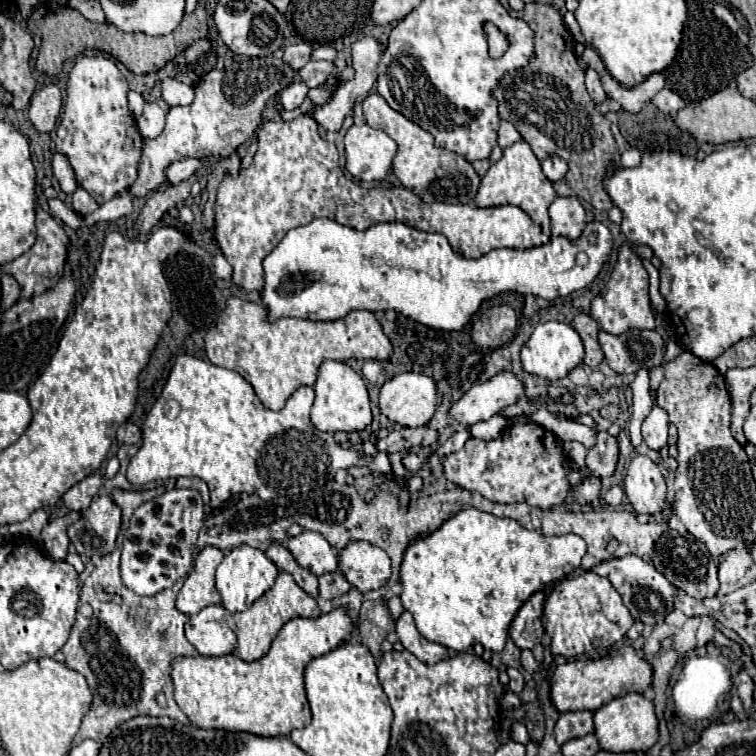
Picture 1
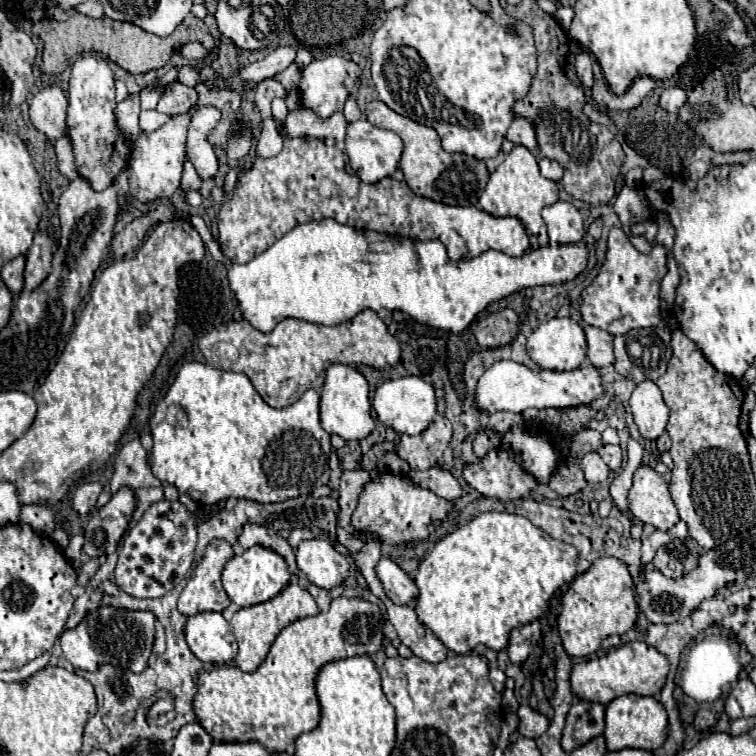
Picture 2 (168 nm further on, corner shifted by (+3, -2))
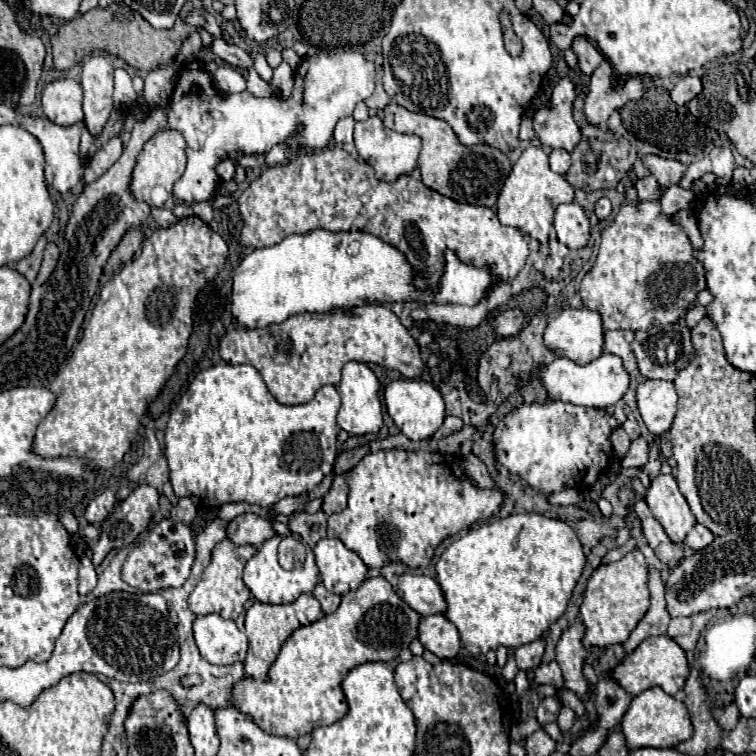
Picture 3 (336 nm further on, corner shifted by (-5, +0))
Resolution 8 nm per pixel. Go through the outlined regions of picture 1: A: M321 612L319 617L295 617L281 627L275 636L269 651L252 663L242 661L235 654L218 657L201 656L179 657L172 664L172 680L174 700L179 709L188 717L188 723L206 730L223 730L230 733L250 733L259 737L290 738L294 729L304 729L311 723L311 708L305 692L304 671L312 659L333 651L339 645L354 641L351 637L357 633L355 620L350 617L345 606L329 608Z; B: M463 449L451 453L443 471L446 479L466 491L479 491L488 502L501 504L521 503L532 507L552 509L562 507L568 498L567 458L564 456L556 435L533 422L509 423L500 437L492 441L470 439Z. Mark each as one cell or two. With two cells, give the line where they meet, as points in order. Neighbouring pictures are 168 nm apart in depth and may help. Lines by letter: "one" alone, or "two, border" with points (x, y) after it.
A: one
B: one

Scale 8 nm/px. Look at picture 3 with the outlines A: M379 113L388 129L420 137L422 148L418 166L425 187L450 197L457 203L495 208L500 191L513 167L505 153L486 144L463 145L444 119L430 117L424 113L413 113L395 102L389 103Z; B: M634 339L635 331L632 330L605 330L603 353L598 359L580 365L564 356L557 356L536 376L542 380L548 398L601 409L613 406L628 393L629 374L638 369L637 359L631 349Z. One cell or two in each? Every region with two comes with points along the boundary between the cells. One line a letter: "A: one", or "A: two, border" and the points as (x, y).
A: one
B: two, border (603, 352), (607, 351), (617, 354), (621, 358), (623, 367), (629, 373)

